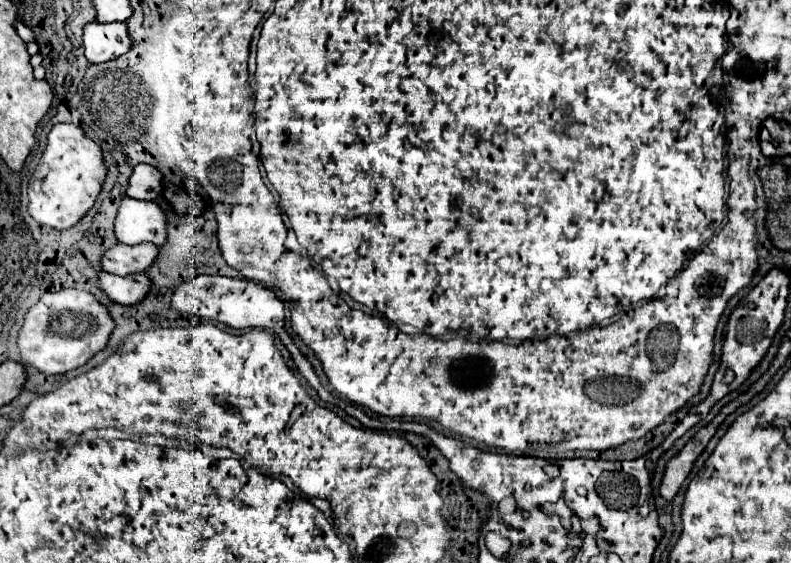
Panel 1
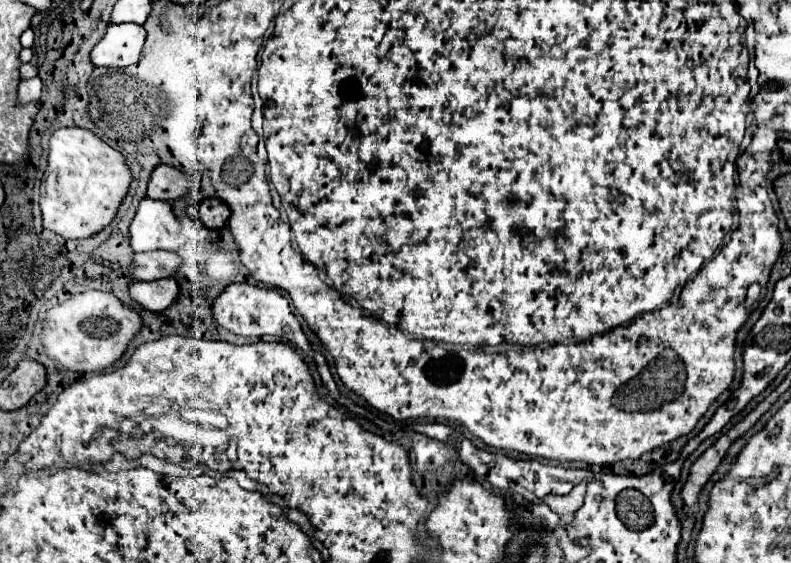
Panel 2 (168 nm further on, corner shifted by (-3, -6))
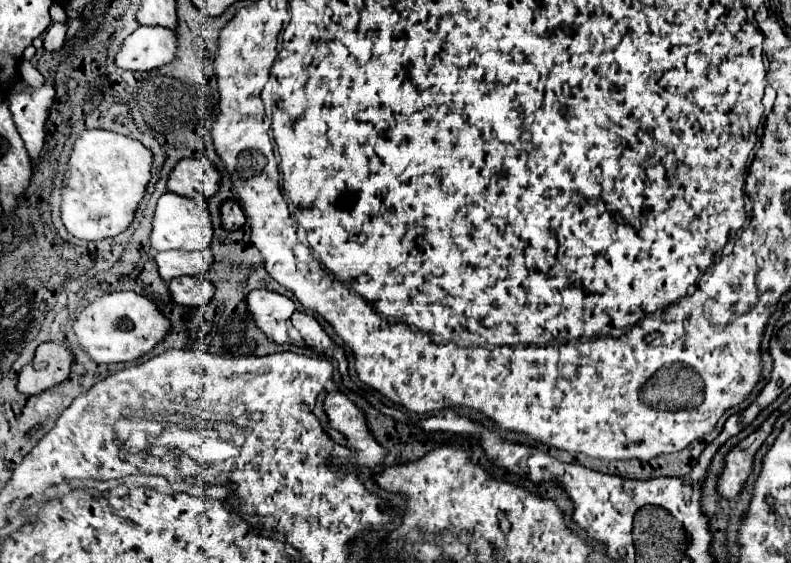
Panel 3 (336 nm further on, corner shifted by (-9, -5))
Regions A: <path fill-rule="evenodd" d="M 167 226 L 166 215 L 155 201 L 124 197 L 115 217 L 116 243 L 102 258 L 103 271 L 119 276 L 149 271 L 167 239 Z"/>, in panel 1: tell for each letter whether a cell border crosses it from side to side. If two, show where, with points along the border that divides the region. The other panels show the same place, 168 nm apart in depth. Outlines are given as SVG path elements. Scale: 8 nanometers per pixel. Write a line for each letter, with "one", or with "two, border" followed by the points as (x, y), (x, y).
A: two, border (116, 242), (137, 244), (148, 241), (153, 242), (158, 247)

